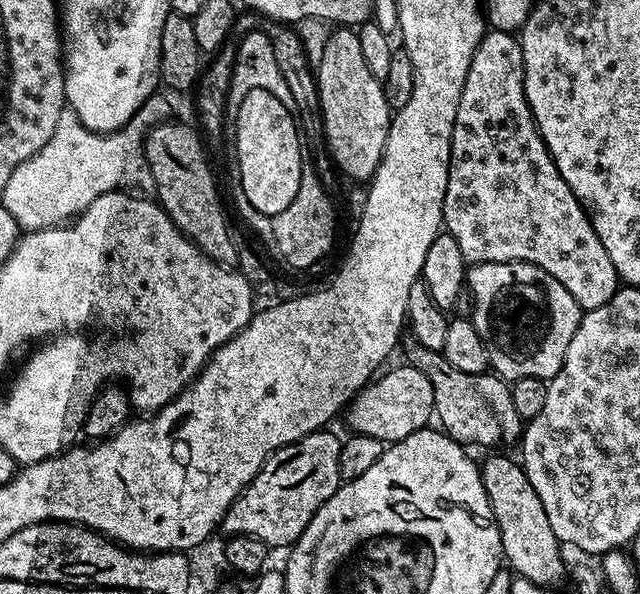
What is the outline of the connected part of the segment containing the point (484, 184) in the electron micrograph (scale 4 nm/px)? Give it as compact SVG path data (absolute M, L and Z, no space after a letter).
M485 31L482 42L478 42L478 50L472 55L470 70L466 74L466 86L462 86L462 98L458 102L458 114L454 118L454 134L450 146L450 170L444 199L443 227L446 229L447 235L452 236L454 242L458 242L458 250L462 250L465 265L501 264L511 260L525 260L546 270L546 274L550 274L558 282L562 282L562 286L566 286L566 290L570 290L570 294L584 310L597 308L610 302L610 298L614 298L618 285L621 283L620 276L614 270L614 262L610 262L610 254L606 254L606 246L602 246L591 220L588 219L588 213L584 211L584 207L578 202L578 198L570 190L570 186L566 186L562 174L558 174L558 166L538 130L536 119L532 117L524 89L522 46L519 39L511 32Z

